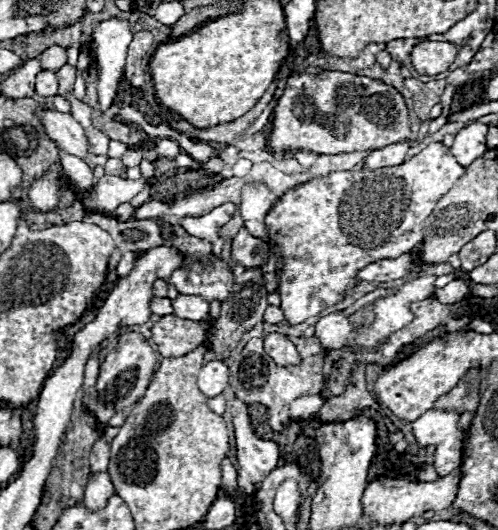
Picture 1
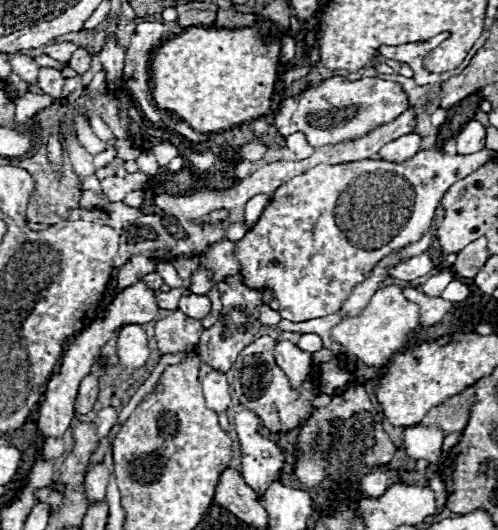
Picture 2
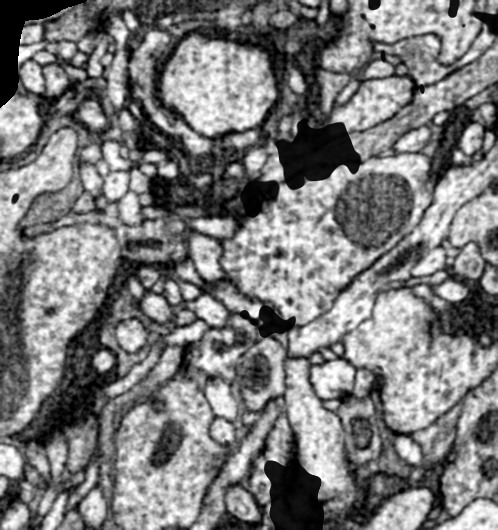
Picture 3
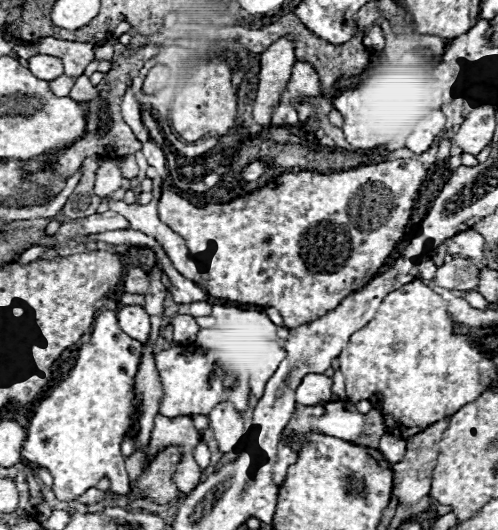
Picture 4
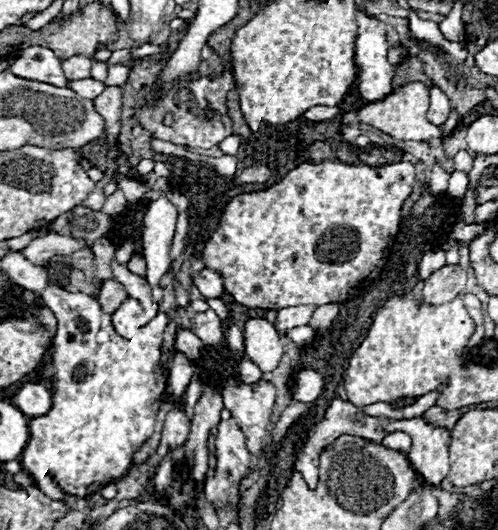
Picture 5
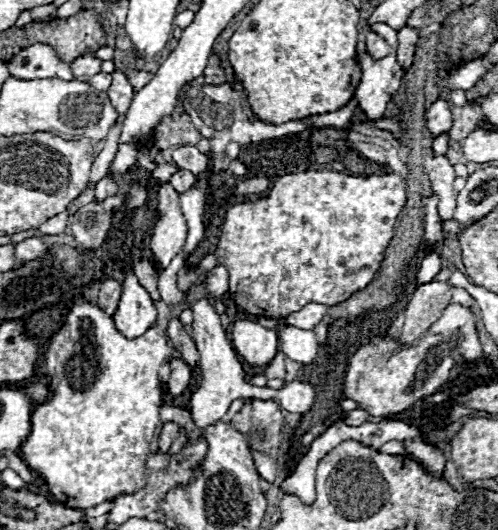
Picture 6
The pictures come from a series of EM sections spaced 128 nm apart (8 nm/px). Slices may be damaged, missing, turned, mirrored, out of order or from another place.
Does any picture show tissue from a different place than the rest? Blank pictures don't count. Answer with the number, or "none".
none

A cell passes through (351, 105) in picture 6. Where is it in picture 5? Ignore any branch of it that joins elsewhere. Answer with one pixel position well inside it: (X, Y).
(317, 113)

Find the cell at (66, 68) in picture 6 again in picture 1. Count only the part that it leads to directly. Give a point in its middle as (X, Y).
(47, 84)

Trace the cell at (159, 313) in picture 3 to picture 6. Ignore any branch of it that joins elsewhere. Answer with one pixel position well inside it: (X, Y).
(224, 380)

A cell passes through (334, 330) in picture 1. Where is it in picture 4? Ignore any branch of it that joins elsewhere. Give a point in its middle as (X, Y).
(408, 355)

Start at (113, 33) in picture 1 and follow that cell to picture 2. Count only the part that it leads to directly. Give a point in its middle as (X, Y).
(112, 58)

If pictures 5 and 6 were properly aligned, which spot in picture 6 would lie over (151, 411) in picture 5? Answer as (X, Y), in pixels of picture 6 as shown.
(147, 418)

